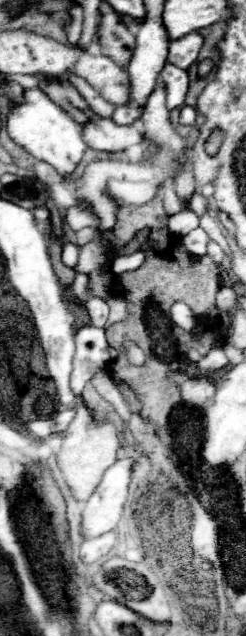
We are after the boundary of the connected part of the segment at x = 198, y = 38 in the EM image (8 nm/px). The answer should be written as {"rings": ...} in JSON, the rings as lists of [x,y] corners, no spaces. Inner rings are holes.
{"rings":[[[198,31],[188,33],[186,37],[180,37],[180,39],[170,41],[168,63],[176,65],[180,69],[188,69],[192,63],[196,63],[202,45],[204,45],[204,37]]]}

